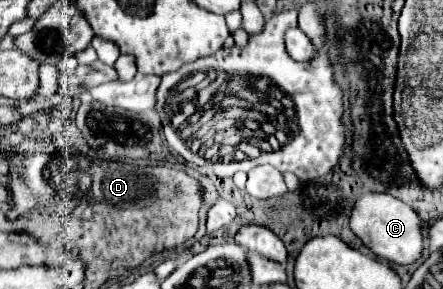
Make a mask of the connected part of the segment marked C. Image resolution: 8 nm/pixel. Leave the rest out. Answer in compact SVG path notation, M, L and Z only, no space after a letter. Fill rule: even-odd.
M363 194L351 212L351 230L363 240L363 244L373 250L379 258L395 264L413 264L423 256L423 234L419 214L395 196L385 194Z

